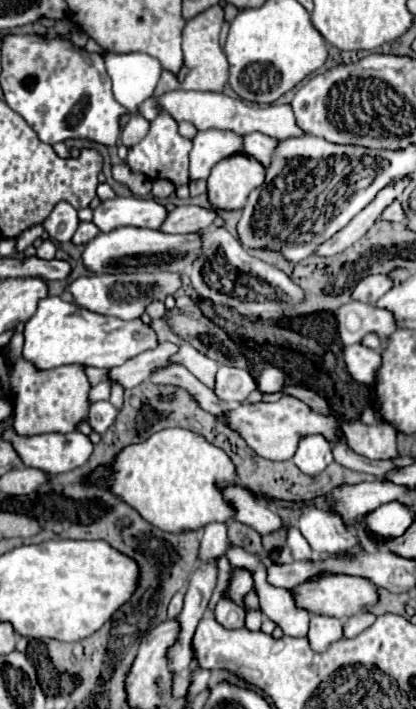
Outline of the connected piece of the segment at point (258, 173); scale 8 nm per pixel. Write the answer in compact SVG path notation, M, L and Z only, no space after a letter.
M247 154L217 162L207 178L207 198L215 210L241 210L253 188L265 180L265 168Z

